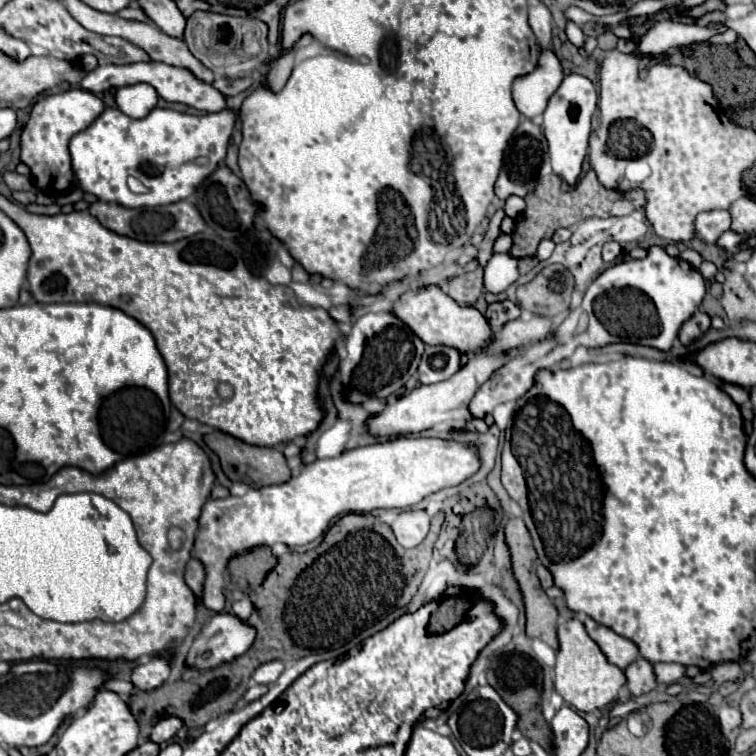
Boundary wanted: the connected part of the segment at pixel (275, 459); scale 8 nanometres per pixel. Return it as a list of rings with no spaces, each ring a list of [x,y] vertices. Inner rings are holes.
[[[213,431],[213,433],[207,433],[203,437],[205,445],[221,459],[221,469],[223,473],[227,475],[229,481],[237,483],[237,481],[243,481],[247,479],[247,483],[251,487],[265,487],[265,485],[273,485],[273,483],[285,483],[291,473],[289,473],[289,467],[285,465],[285,457],[279,449],[275,447],[255,447],[255,445],[247,445],[227,433],[221,433],[221,431]]]

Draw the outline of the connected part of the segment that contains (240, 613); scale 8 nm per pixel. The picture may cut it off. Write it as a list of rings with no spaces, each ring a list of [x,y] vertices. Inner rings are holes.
[[[241,595],[239,599],[233,601],[233,613],[235,613],[237,617],[241,617],[241,619],[247,621],[249,615],[251,615],[251,611],[253,611],[253,605],[251,605],[249,595]]]

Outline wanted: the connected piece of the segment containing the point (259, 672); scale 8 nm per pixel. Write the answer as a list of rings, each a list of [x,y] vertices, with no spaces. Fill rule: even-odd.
[[[275,659],[275,661],[269,661],[269,663],[263,663],[263,665],[259,665],[257,669],[255,669],[255,673],[253,673],[253,679],[257,681],[257,683],[263,683],[263,685],[271,685],[271,683],[275,683],[277,679],[279,679],[279,675],[283,673],[283,661],[279,661],[279,659]]]

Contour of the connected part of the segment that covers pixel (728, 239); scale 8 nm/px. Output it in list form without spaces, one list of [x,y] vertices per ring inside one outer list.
[[[727,231],[727,233],[723,233],[721,235],[721,239],[717,241],[717,245],[719,247],[723,247],[723,249],[727,249],[727,251],[731,251],[731,253],[737,253],[739,249],[741,249],[741,241],[745,239],[745,235],[743,237],[739,237],[737,233],[733,233],[733,231]]]

